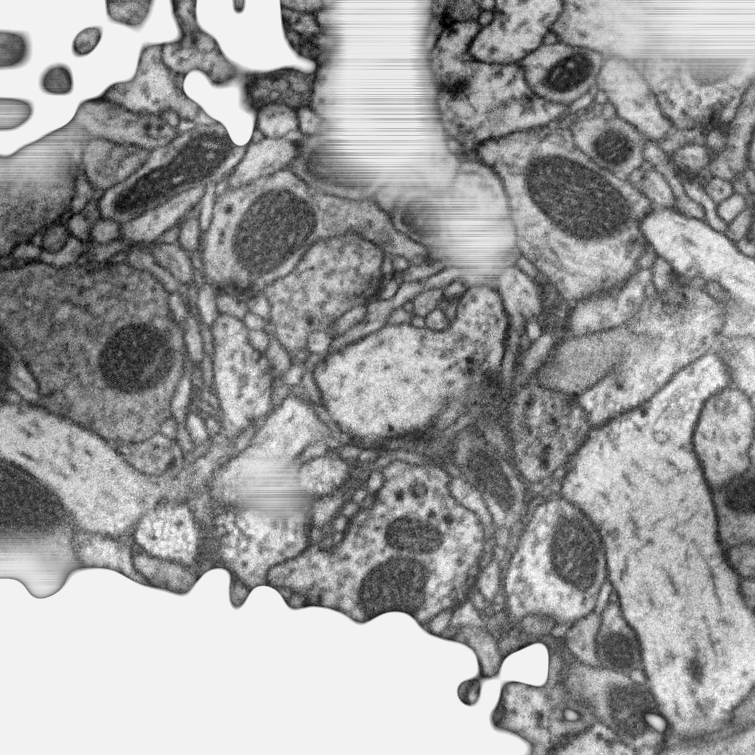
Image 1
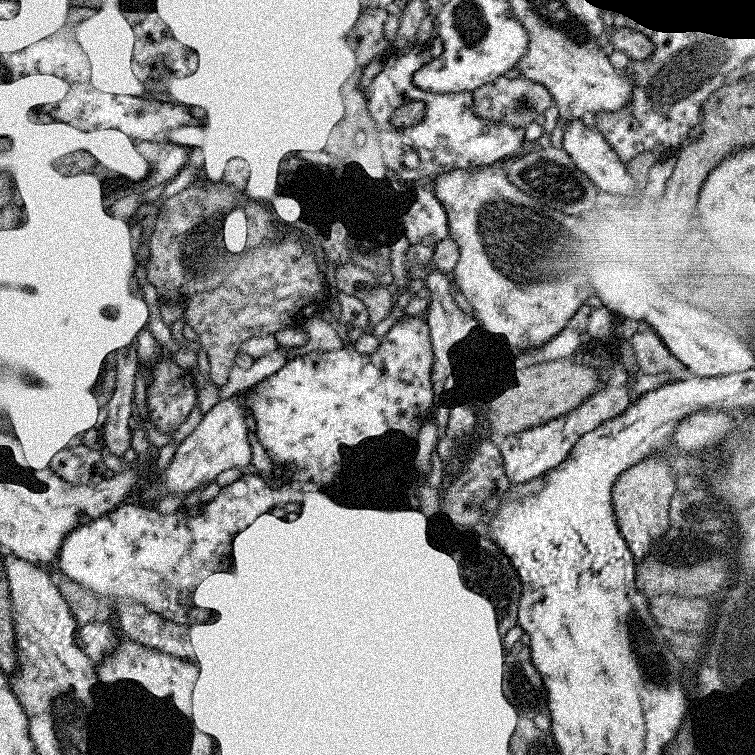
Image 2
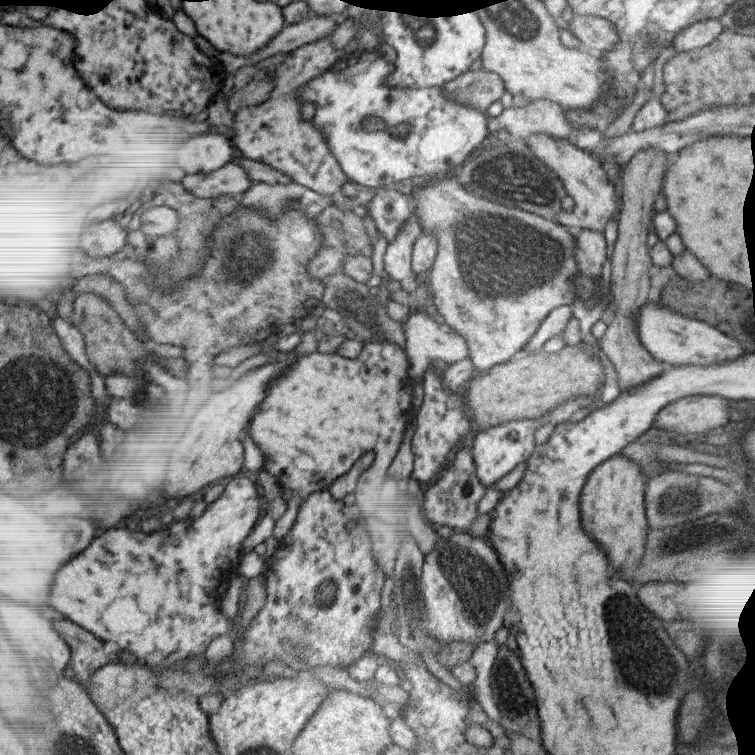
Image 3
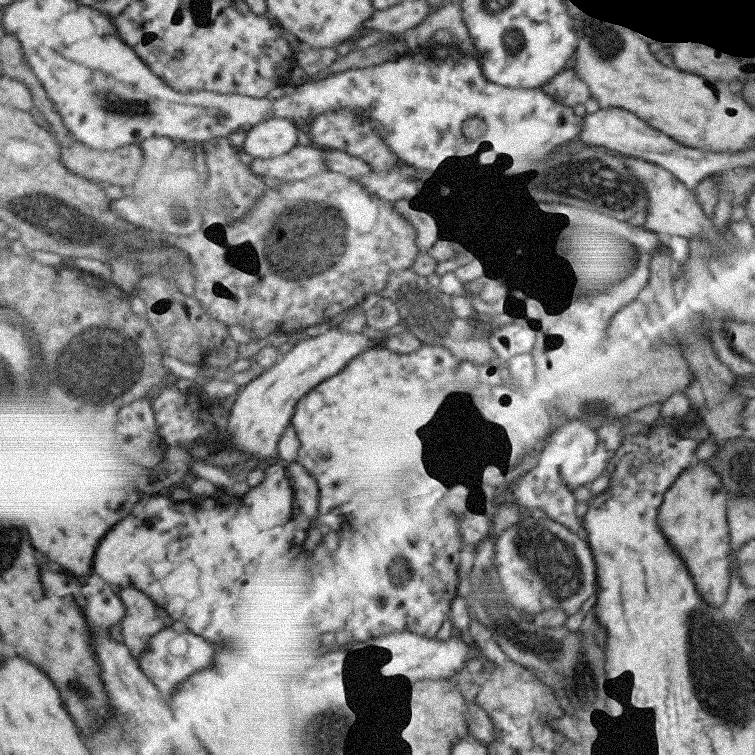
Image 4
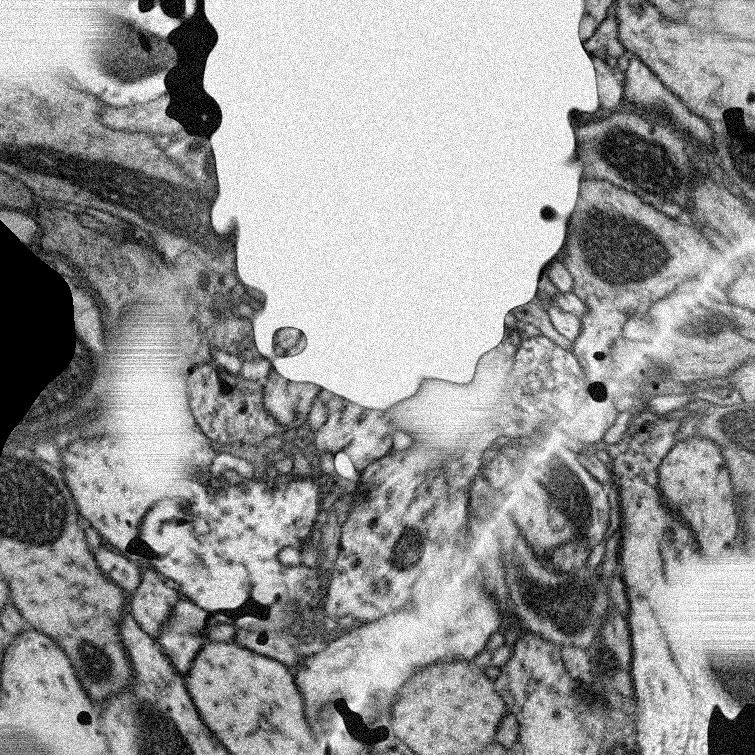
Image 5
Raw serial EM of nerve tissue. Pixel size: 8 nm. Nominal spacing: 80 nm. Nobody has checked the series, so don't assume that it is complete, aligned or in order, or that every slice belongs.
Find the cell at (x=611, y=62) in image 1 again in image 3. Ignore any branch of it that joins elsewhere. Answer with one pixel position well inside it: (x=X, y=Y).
(x=594, y=200)

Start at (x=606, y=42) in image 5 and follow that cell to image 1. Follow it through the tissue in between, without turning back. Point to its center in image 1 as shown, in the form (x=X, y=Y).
(x=559, y=74)

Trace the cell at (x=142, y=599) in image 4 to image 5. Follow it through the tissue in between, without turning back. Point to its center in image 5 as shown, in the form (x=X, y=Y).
(x=152, y=599)

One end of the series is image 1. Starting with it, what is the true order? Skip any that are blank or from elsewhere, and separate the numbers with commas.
1, 2, 3, 4, 5

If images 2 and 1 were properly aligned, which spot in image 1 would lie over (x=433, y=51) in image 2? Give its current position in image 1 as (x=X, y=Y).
(x=484, y=19)

